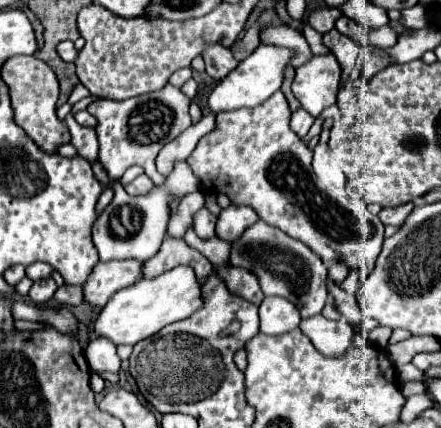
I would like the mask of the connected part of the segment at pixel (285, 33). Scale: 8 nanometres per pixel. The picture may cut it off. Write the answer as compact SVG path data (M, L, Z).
M289 25L283 27L275 27L275 29L267 29L261 33L261 41L269 43L269 45L281 45L281 47L289 47L293 51L297 51L297 57L293 59L293 67L301 67L311 59L313 53L309 49L309 43L305 41L303 33L295 31Z

